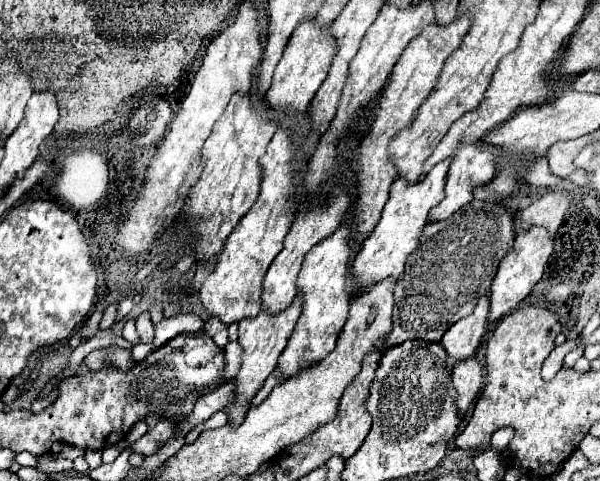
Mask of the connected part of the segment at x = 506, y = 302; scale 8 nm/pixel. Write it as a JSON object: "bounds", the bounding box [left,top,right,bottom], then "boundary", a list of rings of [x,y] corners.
{"bounds":[490,227,552,323],"boundary":[[[530,227],[528,233],[518,231],[516,239],[514,239],[514,251],[510,251],[510,255],[506,255],[498,267],[498,275],[492,283],[492,291],[490,291],[490,323],[498,321],[502,315],[506,315],[508,311],[512,311],[512,307],[516,307],[522,299],[526,299],[530,295],[530,291],[534,289],[534,285],[538,283],[538,279],[544,273],[546,261],[552,253],[552,239],[546,235],[546,229],[542,227]]]}

